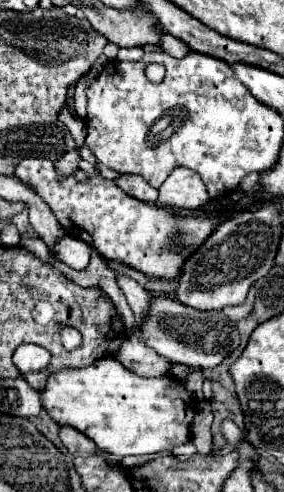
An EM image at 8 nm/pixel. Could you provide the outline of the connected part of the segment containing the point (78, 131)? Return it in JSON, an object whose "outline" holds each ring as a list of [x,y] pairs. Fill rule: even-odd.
{"outline":[[[66,108],[60,112],[58,120],[60,120],[68,130],[70,130],[70,134],[72,134],[76,146],[82,148],[82,146],[84,146],[84,138],[86,138],[86,126],[84,126],[84,122],[78,120],[78,118],[74,118]]]}

